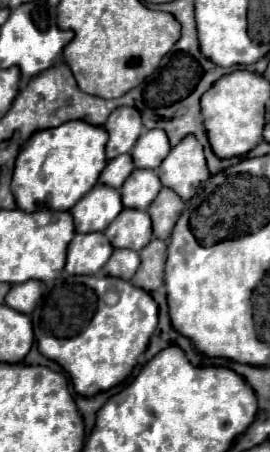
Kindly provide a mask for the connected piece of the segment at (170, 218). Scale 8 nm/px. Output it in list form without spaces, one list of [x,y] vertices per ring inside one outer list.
[[[161,188],[155,202],[151,202],[151,206],[147,208],[147,212],[151,214],[151,220],[153,220],[155,238],[169,240],[171,230],[173,230],[179,214],[183,212],[183,208],[185,208],[183,200],[171,188]]]

